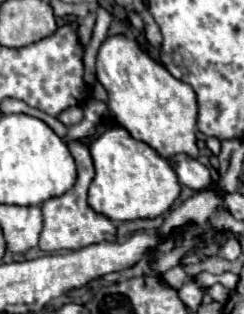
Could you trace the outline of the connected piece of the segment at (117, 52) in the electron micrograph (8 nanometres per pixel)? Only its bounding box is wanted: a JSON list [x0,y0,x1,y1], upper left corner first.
[96,35,198,159]

